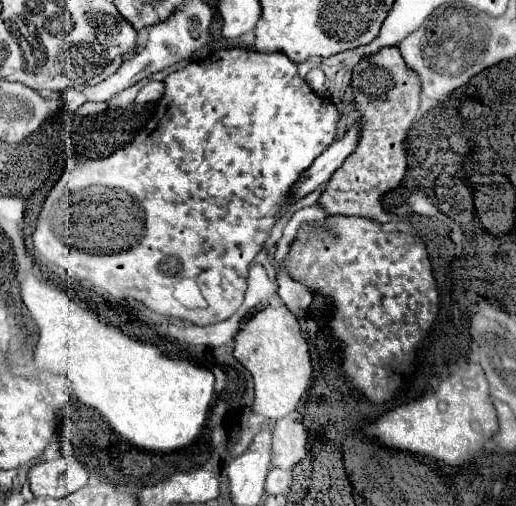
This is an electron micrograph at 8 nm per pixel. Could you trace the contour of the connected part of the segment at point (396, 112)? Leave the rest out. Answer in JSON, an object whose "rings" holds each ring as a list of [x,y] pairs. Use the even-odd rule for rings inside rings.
{"rings":[[[385,48],[383,52],[363,58],[353,70],[353,98],[359,110],[359,120],[363,120],[363,136],[359,138],[359,148],[351,154],[343,166],[331,176],[319,204],[327,214],[349,214],[373,218],[377,222],[390,222],[402,219],[381,206],[381,196],[395,188],[405,176],[407,160],[403,150],[403,140],[411,126],[409,100],[413,112],[415,94],[415,116],[419,112],[419,92],[421,82],[415,72],[409,72],[399,48]]]}

